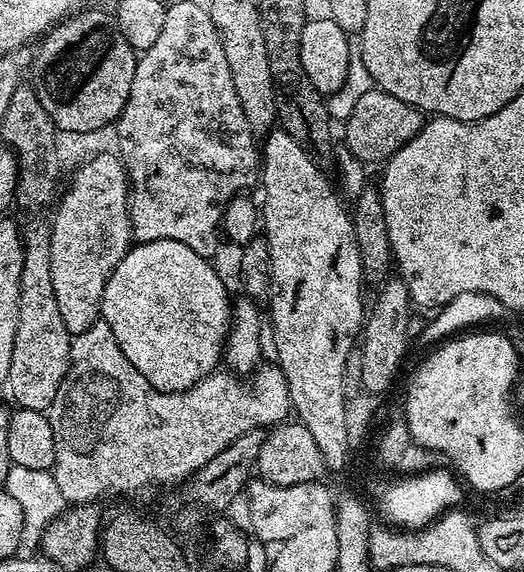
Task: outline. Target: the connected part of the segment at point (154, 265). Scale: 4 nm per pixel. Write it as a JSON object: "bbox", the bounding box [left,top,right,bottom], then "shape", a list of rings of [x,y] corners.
{"bbox":[102,239,232,391],"shape":[[[159,239],[136,243],[118,261],[102,293],[102,321],[110,325],[116,344],[126,353],[126,361],[160,391],[185,391],[200,379],[213,374],[224,359],[225,343],[232,324],[232,306],[228,291],[213,264],[182,241]]]}

